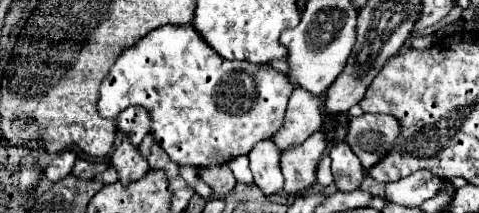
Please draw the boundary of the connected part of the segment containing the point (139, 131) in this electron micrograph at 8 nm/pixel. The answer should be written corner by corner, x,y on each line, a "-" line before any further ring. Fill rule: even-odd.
139,106
123,110
123,114
115,122
115,130
127,136
133,146
139,146
139,142
149,132
149,116
145,116
145,110
139,110

